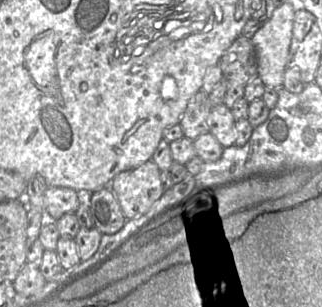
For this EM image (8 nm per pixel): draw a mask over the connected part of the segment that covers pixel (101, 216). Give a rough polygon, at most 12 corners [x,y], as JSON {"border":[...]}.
{"border":[[110,186],[89,194],[94,228],[118,232],[127,218]]}

